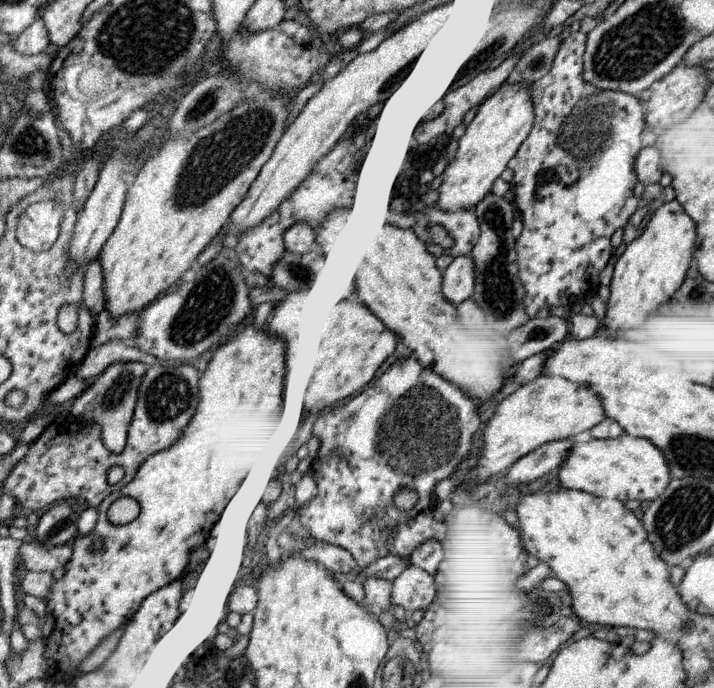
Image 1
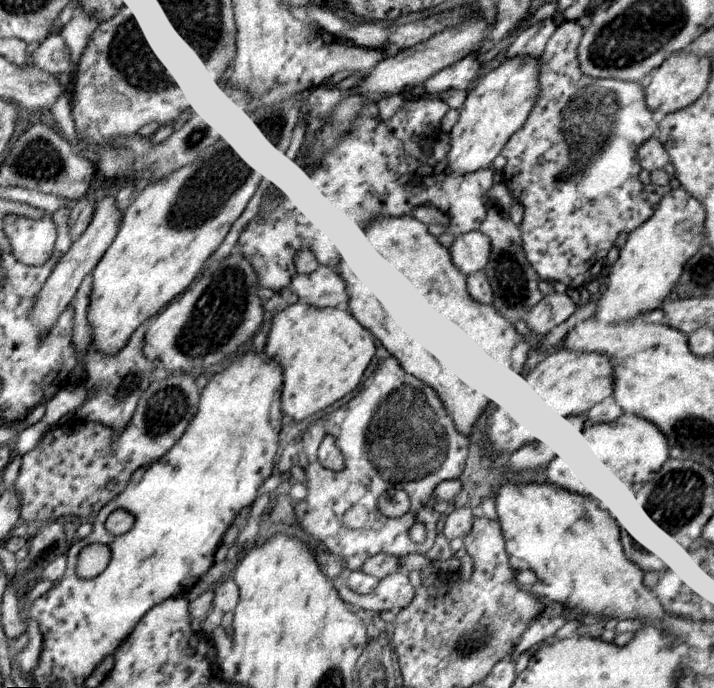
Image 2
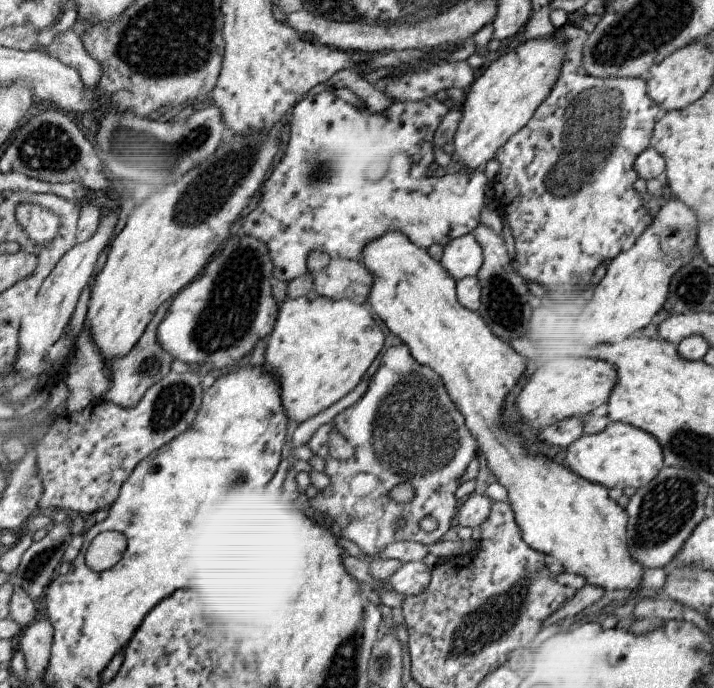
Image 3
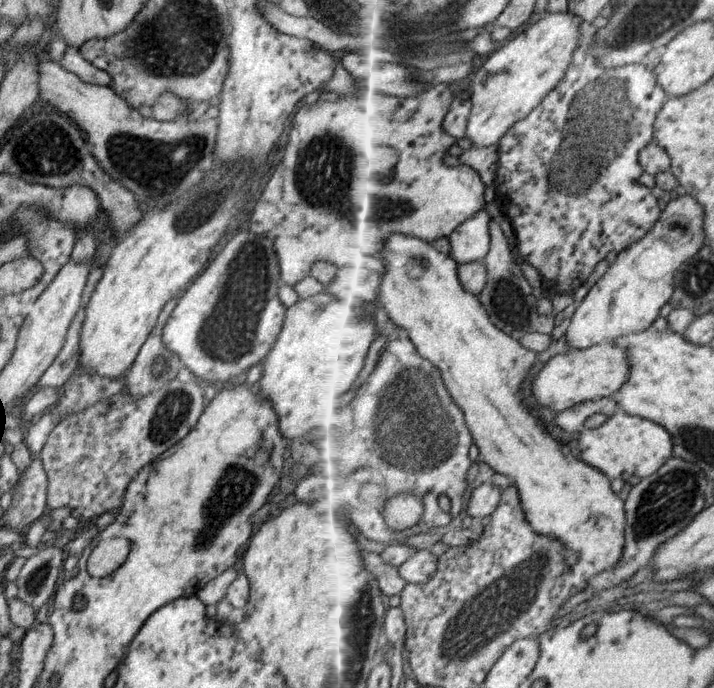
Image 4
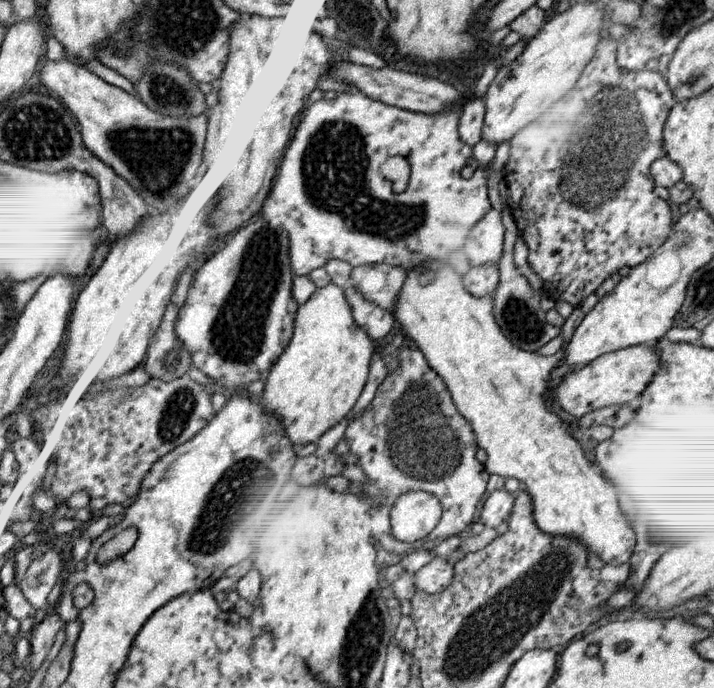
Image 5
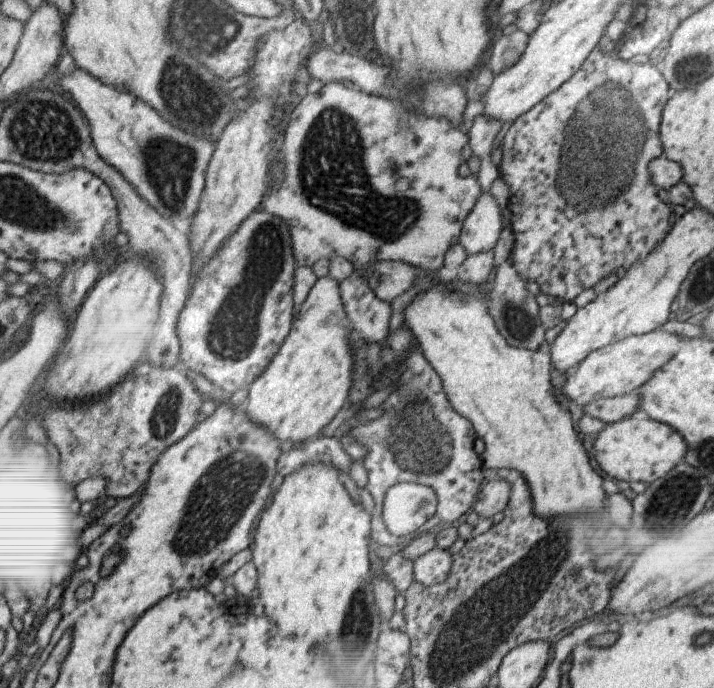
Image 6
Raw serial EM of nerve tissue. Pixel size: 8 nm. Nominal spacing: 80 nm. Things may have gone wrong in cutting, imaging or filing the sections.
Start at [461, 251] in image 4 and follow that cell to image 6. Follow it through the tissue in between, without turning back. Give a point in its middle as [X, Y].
[480, 231]

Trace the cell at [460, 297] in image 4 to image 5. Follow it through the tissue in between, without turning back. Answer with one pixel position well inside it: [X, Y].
[502, 390]

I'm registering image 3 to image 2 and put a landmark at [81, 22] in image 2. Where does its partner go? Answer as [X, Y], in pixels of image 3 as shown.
[88, 15]

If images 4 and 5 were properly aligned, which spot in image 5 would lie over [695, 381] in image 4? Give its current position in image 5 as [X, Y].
[703, 393]

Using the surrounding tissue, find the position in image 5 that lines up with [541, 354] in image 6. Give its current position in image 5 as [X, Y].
[548, 358]

